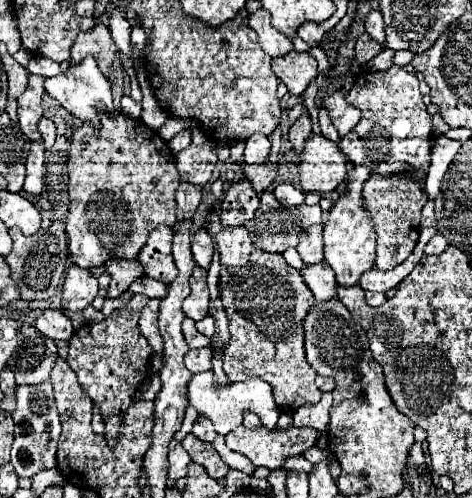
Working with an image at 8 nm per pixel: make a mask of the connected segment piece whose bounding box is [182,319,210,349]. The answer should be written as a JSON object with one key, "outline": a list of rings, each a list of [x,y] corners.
{"outline":[[[186,319],[186,321],[182,323],[182,331],[184,331],[184,337],[186,337],[190,349],[198,349],[198,347],[210,345],[210,339],[204,337],[204,335],[196,329],[196,325],[194,325],[192,319]]]}

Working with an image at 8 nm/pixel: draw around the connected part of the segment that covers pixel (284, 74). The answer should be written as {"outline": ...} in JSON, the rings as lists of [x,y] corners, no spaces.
{"outline":[[[290,51],[284,57],[274,57],[272,71],[288,87],[290,95],[302,95],[308,83],[318,77],[316,59],[308,53],[298,51]]]}

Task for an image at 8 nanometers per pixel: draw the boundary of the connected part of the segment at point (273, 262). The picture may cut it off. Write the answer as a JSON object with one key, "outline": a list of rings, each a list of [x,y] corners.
{"outline":[[[214,211],[208,213],[208,231],[218,241],[220,249],[220,295],[229,319],[230,345],[224,351],[224,373],[228,381],[242,381],[248,377],[262,377],[270,387],[278,409],[294,411],[304,403],[318,403],[322,391],[314,385],[316,373],[304,359],[304,337],[302,337],[302,321],[308,313],[308,307],[314,305],[314,297],[308,285],[300,279],[302,275],[292,269],[280,253],[266,253],[252,245],[250,235],[244,227],[224,228],[218,223],[218,215]]]}

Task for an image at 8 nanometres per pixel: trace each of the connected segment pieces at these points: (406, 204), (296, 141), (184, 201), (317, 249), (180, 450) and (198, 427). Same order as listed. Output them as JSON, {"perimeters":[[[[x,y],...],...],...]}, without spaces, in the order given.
{"perimeters":[[[[370,177],[364,185],[364,205],[376,223],[378,247],[376,247],[376,267],[382,271],[400,265],[418,243],[420,235],[420,211],[426,205],[426,195],[418,189],[418,181],[412,177]]],[[[304,111],[296,123],[290,127],[290,143],[294,147],[294,151],[298,155],[302,155],[302,147],[304,147],[304,141],[312,135],[312,121],[310,121],[310,115],[308,111]]],[[[180,179],[180,187],[176,191],[176,203],[178,203],[178,221],[182,221],[184,217],[192,217],[200,205],[200,197],[202,197],[202,187],[200,185],[192,185],[186,179]]],[[[310,225],[302,229],[298,253],[306,265],[314,265],[318,261],[324,261],[322,257],[322,225]]],[[[172,439],[172,443],[170,443],[168,449],[170,449],[170,453],[168,453],[168,461],[170,461],[168,479],[170,479],[170,481],[178,481],[178,479],[186,477],[188,467],[190,467],[192,461],[190,461],[190,457],[188,457],[188,453],[184,451],[184,447],[182,447],[180,441]]],[[[200,415],[200,417],[194,421],[192,433],[194,433],[198,439],[204,439],[204,441],[212,443],[214,447],[216,447],[216,445],[226,445],[226,443],[224,443],[224,437],[214,431],[212,421],[210,421],[208,417],[204,417],[204,415]]]]}

